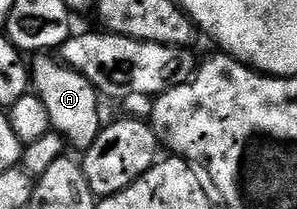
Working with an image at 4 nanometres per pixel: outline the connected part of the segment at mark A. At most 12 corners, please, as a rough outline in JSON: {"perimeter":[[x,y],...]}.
{"perimeter":[[56,56],[31,61],[50,126],[89,149],[103,128],[96,87]]}

